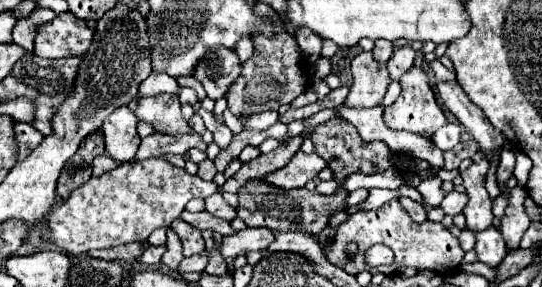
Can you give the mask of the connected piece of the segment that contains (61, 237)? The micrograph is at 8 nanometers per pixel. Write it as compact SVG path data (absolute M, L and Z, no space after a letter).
M295 136L285 146L279 146L269 154L259 154L255 160L243 164L241 170L223 186L205 182L199 176L191 176L183 168L177 168L163 158L137 160L133 164L117 166L103 176L91 176L83 186L73 190L67 200L63 198L59 204L55 204L45 216L49 226L49 240L65 250L67 256L81 256L89 250L111 248L129 242L145 242L155 228L171 226L171 222L179 218L191 198L207 198L215 192L237 192L245 182L263 178L263 174L289 162L291 156L301 148L301 142L303 136Z

